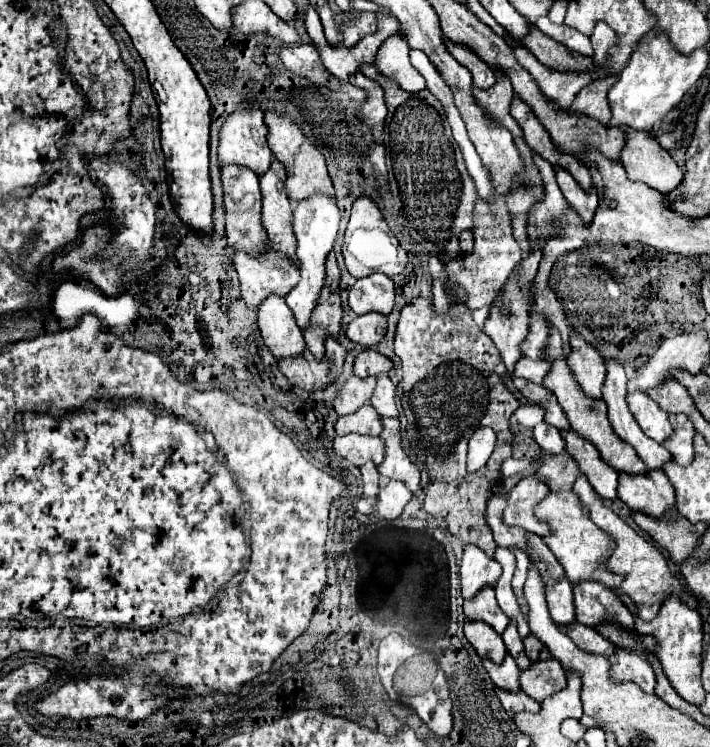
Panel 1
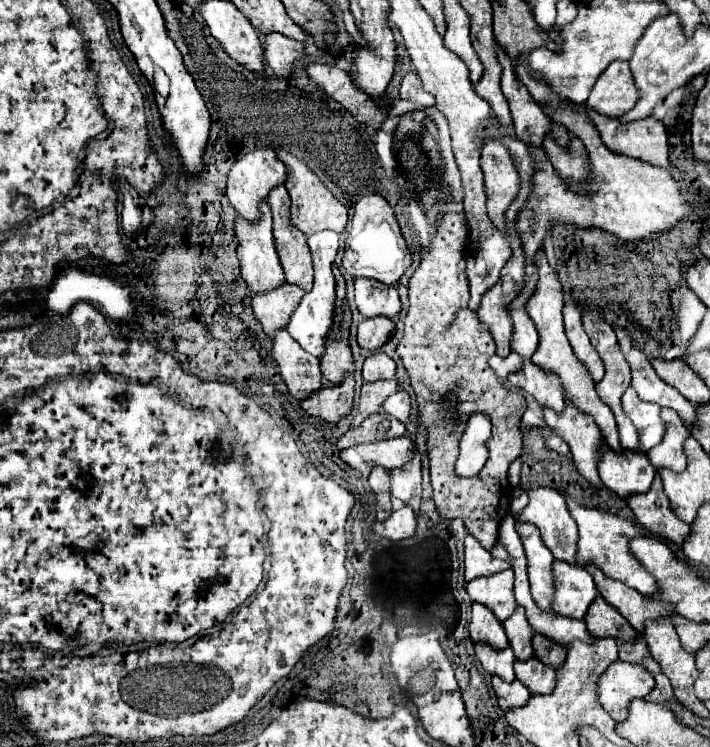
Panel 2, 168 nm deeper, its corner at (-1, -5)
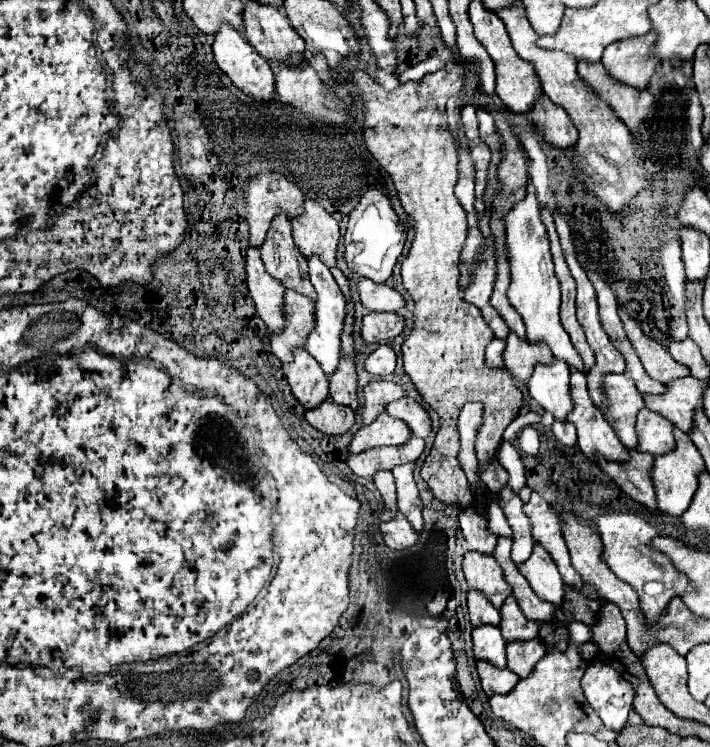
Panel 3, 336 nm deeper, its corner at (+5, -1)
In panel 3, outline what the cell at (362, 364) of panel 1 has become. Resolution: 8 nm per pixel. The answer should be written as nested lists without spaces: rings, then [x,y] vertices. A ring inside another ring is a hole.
[[[379,345],[369,357],[365,359],[365,369],[371,375],[389,375],[395,369],[395,353],[389,345]]]

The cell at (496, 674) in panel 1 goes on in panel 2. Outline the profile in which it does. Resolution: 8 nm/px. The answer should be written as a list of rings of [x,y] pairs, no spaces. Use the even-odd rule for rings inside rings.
[[[475,643],[475,653],[477,653],[477,657],[487,673],[497,675],[509,683],[515,679],[515,673],[513,673],[515,657],[513,657],[511,647],[495,649],[489,643]]]

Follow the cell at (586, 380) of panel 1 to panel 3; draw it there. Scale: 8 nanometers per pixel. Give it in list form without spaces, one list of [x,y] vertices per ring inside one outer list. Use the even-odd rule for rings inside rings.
[[[541,209],[541,219],[547,227],[549,233],[549,241],[551,241],[551,255],[553,255],[553,263],[555,263],[555,275],[559,279],[561,285],[561,325],[565,327],[565,331],[571,337],[571,343],[575,345],[575,349],[579,351],[583,363],[585,363],[585,371],[589,371],[595,363],[595,355],[591,351],[591,347],[585,341],[583,329],[575,319],[575,281],[569,273],[569,267],[563,259],[561,253],[561,245],[559,245],[559,235],[555,231],[555,223],[553,223],[553,213]]]

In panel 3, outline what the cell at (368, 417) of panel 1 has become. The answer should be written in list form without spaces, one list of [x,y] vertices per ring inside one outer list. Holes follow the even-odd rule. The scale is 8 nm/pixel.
[[[385,411],[369,425],[363,425],[351,439],[349,451],[351,453],[363,453],[371,447],[379,445],[401,445],[411,437],[411,431],[407,425],[399,419],[389,417]]]

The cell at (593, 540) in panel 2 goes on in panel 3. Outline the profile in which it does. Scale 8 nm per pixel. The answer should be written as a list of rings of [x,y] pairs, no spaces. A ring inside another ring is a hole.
[[[607,513],[607,515],[595,517],[591,525],[603,537],[601,559],[609,565],[609,569],[621,581],[629,583],[637,591],[641,599],[641,607],[649,623],[657,621],[657,617],[661,615],[661,611],[667,607],[667,603],[673,597],[679,597],[681,593],[689,589],[687,577],[681,575],[665,555],[659,555],[659,551],[651,549],[649,539],[657,537],[657,531],[649,523],[645,523],[641,517],[633,513]]]

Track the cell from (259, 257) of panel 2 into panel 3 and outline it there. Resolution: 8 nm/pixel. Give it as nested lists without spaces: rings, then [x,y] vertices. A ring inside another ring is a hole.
[[[257,247],[247,249],[245,269],[247,269],[249,295],[255,303],[257,315],[265,321],[265,325],[271,331],[281,331],[283,325],[285,325],[285,319],[283,319],[283,313],[281,313],[285,287],[281,283],[277,283],[277,279],[273,279],[265,271],[265,265],[261,261]]]

